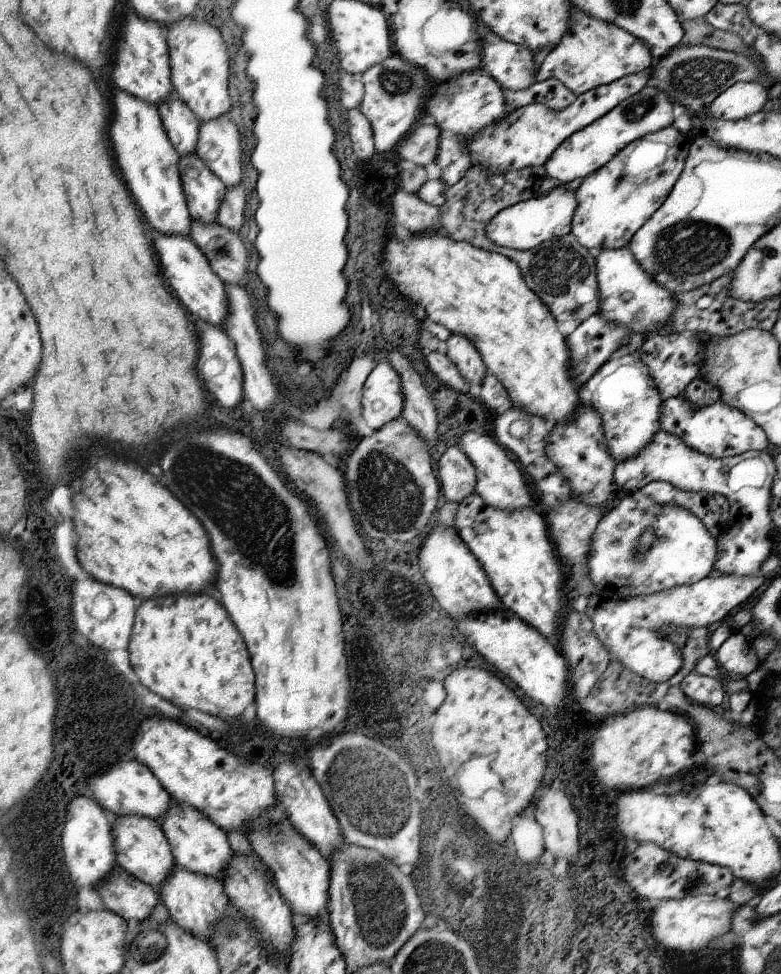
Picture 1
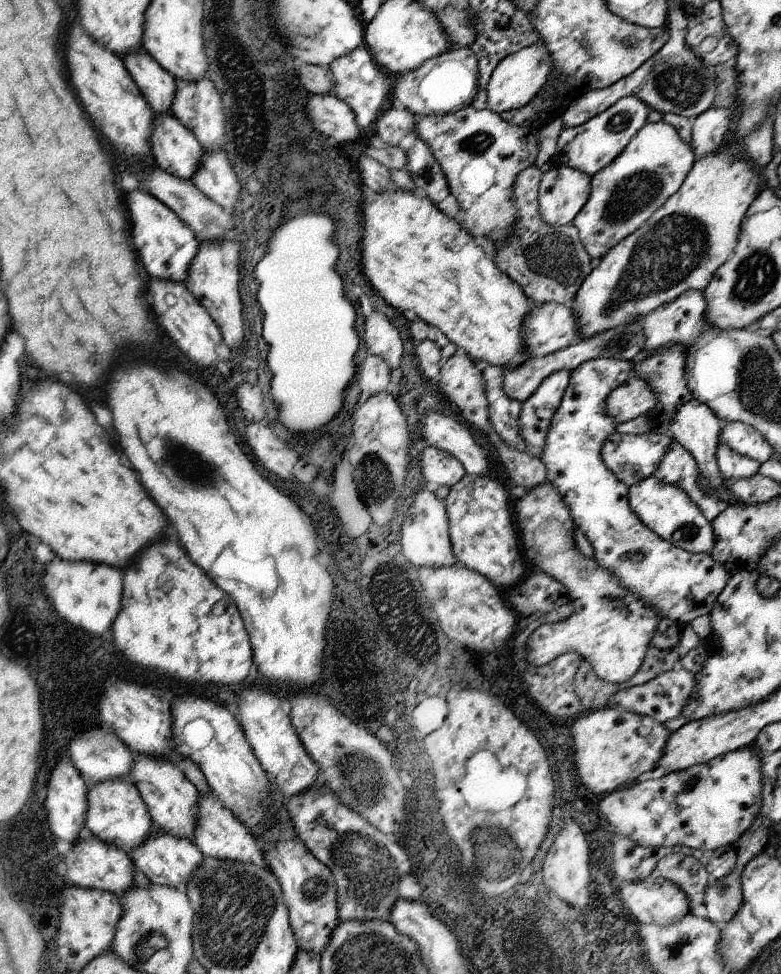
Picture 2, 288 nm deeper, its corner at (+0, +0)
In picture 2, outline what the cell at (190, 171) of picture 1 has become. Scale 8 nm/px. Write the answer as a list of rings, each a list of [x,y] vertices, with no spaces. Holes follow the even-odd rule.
[[[171,112],[155,114],[149,144],[151,162],[155,162],[157,168],[163,168],[165,172],[183,180],[191,180],[205,152],[195,134],[187,126],[183,126]]]

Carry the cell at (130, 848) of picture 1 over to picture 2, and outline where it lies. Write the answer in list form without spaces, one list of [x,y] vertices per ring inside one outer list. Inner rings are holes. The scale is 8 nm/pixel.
[[[127,778],[97,782],[87,790],[87,814],[83,826],[87,826],[95,838],[101,838],[107,844],[115,844],[125,852],[131,852],[135,846],[139,846],[145,838],[151,836],[155,828],[145,800],[141,798],[137,786]]]

